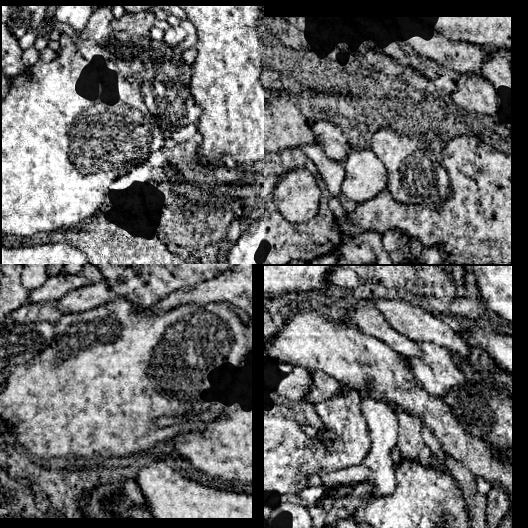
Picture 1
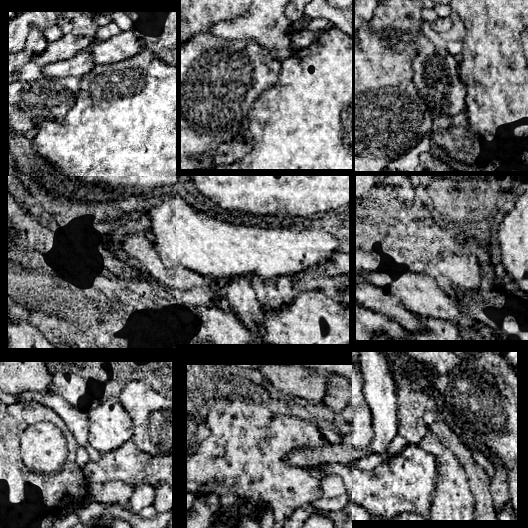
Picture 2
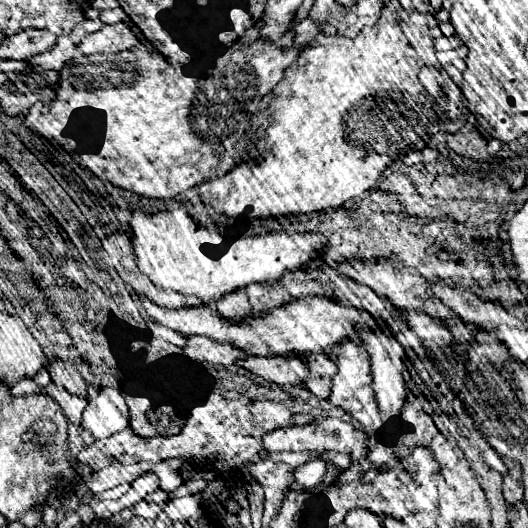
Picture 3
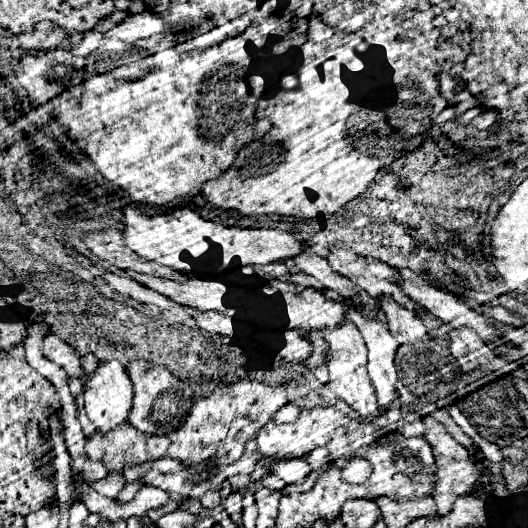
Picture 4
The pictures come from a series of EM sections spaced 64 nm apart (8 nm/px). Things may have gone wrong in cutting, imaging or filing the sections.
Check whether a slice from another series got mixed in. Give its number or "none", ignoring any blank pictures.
none

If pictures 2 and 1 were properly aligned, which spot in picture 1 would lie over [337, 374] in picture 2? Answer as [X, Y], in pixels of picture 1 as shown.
[311, 363]

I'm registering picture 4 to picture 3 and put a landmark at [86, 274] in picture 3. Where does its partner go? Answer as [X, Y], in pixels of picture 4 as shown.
[83, 267]

